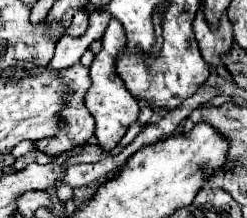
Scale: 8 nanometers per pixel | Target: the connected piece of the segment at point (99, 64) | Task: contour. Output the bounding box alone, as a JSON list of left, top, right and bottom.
[84,19,139,151]

